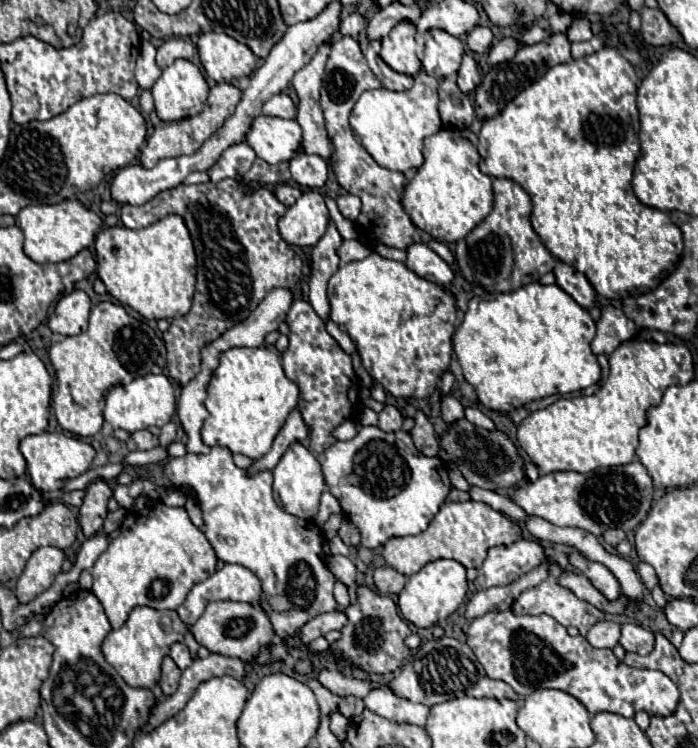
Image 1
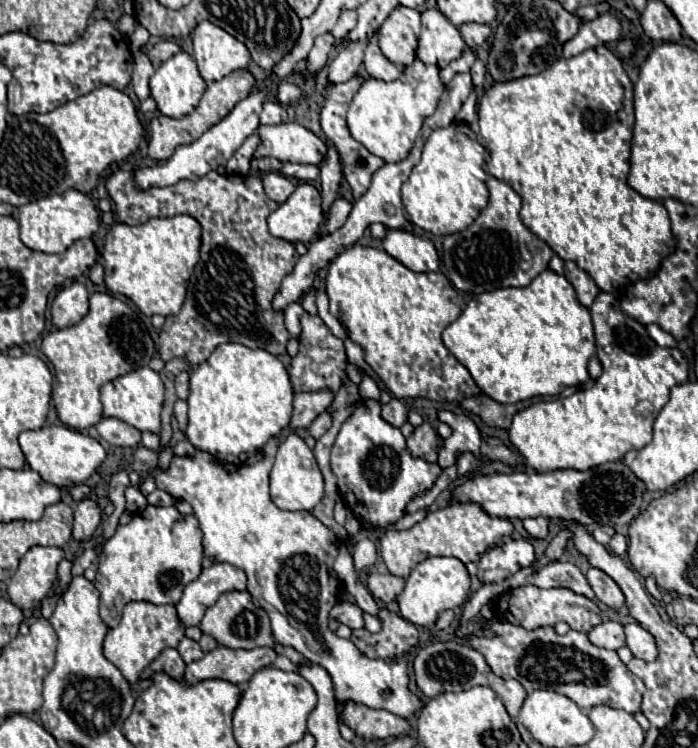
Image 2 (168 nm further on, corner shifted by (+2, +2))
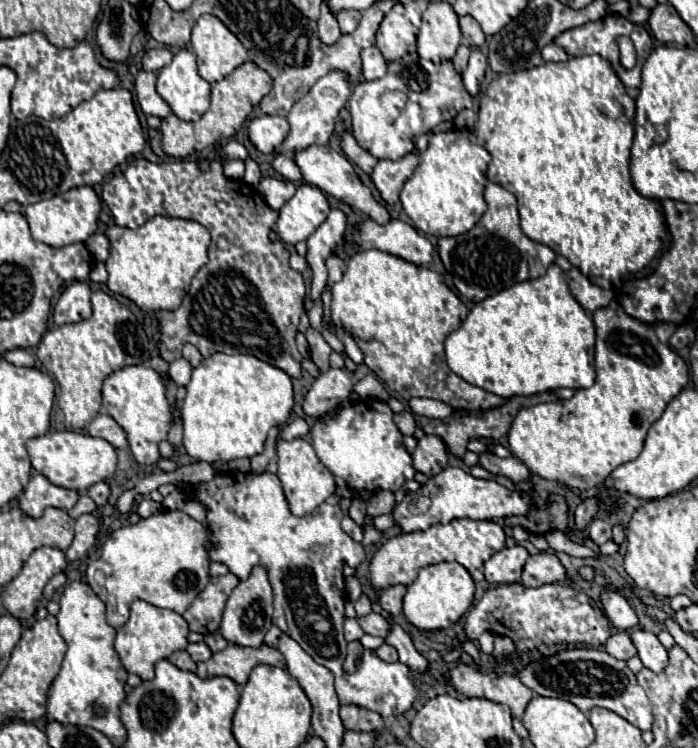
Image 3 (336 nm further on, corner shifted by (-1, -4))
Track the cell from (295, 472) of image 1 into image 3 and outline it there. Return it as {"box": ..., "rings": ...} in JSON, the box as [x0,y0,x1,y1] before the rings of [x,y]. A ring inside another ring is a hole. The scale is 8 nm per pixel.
{"box":[277,439,335,517],"rings":[[[279,439],[277,455],[279,455],[277,477],[283,483],[283,493],[287,497],[287,503],[289,503],[289,509],[293,515],[297,515],[297,517],[307,515],[313,509],[317,509],[323,501],[327,501],[327,497],[333,495],[333,491],[335,491],[333,473],[319,461],[315,449],[311,447],[311,443],[307,439],[293,439],[293,441]]]}

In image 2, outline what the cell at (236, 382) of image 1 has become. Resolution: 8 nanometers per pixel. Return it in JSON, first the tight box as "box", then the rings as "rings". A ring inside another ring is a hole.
{"box":[186,343,292,463],"rings":[[[226,343],[226,345],[218,345],[216,351],[204,361],[200,363],[198,367],[192,369],[190,373],[190,393],[188,393],[188,425],[186,425],[186,437],[188,441],[196,447],[196,449],[204,449],[208,451],[210,455],[214,455],[218,461],[222,463],[236,463],[238,461],[238,455],[240,453],[254,453],[256,449],[264,447],[266,441],[274,435],[278,435],[288,423],[290,423],[290,417],[292,417],[292,383],[288,379],[288,371],[286,367],[280,363],[278,357],[274,357],[272,353],[264,351],[264,349],[250,349],[250,347],[244,347],[240,343]]]}

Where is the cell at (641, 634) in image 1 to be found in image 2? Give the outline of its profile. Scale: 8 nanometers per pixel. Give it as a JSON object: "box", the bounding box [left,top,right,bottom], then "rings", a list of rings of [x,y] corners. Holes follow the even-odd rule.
{"box":[624,623,658,661],"rings":[[[632,623],[632,625],[626,625],[624,631],[626,631],[626,645],[634,653],[634,657],[642,661],[654,661],[658,657],[654,637],[644,627],[640,627],[638,623]]]}

